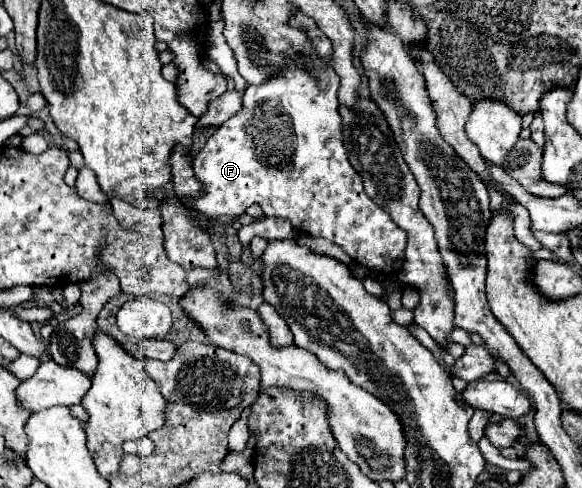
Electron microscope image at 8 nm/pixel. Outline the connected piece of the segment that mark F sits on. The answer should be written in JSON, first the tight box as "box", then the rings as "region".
{"box":[179,56,407,274],"region":[[[295,56],[291,62],[287,62],[287,66],[279,72],[279,76],[267,80],[263,86],[249,86],[243,94],[243,108],[235,114],[235,118],[229,118],[225,124],[221,124],[213,136],[207,140],[207,144],[203,146],[203,150],[199,152],[199,156],[193,160],[193,166],[195,166],[195,176],[203,188],[203,192],[195,198],[179,198],[183,204],[187,204],[189,208],[193,208],[195,212],[203,212],[207,218],[217,218],[217,216],[237,216],[237,214],[243,214],[251,204],[259,204],[265,212],[265,216],[279,216],[279,218],[287,218],[293,228],[297,232],[305,232],[313,238],[325,238],[337,246],[343,248],[345,254],[349,254],[357,264],[363,264],[371,270],[381,270],[381,272],[389,272],[389,274],[395,274],[403,268],[403,262],[405,262],[405,248],[407,248],[407,232],[401,230],[393,220],[391,216],[379,208],[363,190],[363,180],[361,176],[357,174],[357,170],[351,166],[349,162],[349,156],[347,156],[347,148],[343,144],[343,120],[341,120],[341,114],[339,114],[339,100],[337,100],[337,90],[339,90],[339,78],[333,76],[335,72],[331,72],[331,68],[319,60],[309,60],[309,58],[301,58],[301,56]]]}

